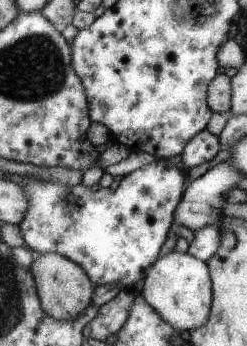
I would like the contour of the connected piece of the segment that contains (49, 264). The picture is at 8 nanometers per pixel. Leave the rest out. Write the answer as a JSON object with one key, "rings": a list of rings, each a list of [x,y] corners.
{"rings":[[[44,252],[34,255],[29,270],[35,280],[40,307],[55,320],[72,321],[90,305],[96,286],[77,263],[54,252]]]}

